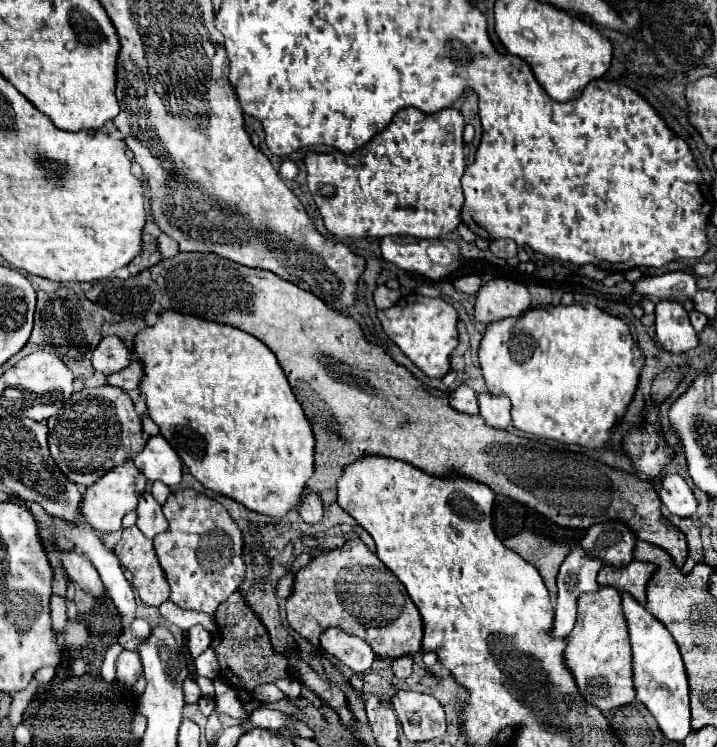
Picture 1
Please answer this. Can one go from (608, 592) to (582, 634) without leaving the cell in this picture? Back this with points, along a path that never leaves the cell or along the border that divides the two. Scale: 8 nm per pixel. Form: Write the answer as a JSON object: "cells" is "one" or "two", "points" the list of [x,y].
{"cells":"one","points":[[609,610]]}

